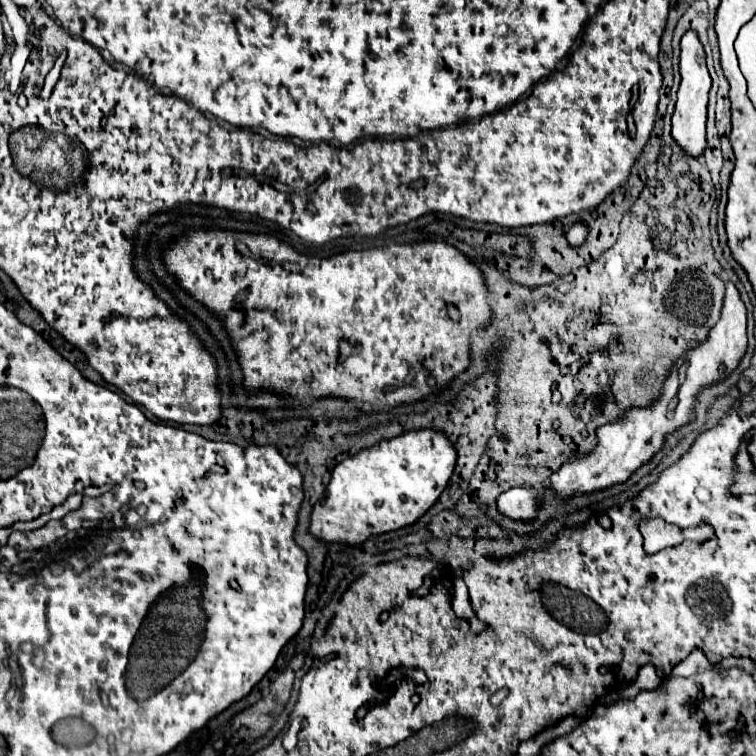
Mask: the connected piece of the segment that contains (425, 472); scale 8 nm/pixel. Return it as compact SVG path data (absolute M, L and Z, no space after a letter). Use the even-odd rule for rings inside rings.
M413 429L341 461L331 475L323 501L311 513L311 535L321 541L359 545L371 535L415 523L447 487L457 453L449 437L437 429Z

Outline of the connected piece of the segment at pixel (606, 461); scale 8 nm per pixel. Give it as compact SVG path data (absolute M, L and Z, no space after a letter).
M727 281L725 301L723 301L723 309L721 309L721 317L717 325L711 327L703 343L683 353L683 357L675 359L675 365L671 365L669 375L663 381L661 395L653 399L649 405L627 409L621 419L601 425L595 433L597 435L595 449L585 455L571 457L571 461L563 463L561 469L549 477L549 485L561 497L571 497L577 493L591 493L591 491L627 481L635 469L647 463L655 455L655 451L661 449L667 433L691 421L695 395L705 385L717 383L719 379L723 379L723 375L729 375L739 365L739 359L745 355L745 349L747 349L745 327L747 327L745 303L737 287L731 281Z

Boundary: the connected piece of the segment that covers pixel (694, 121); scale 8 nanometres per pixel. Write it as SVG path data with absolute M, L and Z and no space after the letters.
M689 29L681 39L681 85L677 91L677 105L673 113L673 131L671 135L675 141L693 157L699 157L707 145L705 141L705 121L707 121L707 95L711 89L711 77L705 63L705 49L699 41L699 35L695 29Z

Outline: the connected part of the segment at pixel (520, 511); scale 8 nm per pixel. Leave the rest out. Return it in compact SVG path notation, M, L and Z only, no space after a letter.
M513 487L497 497L497 507L501 513L513 519L533 519L537 511L537 491L529 491L523 487Z

